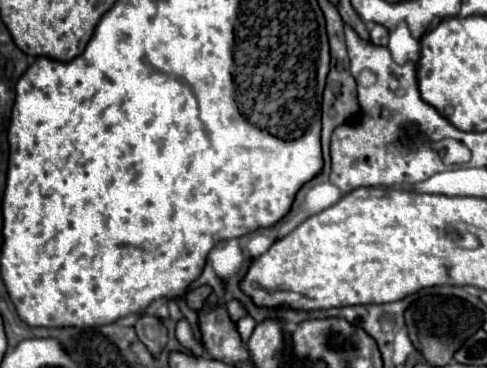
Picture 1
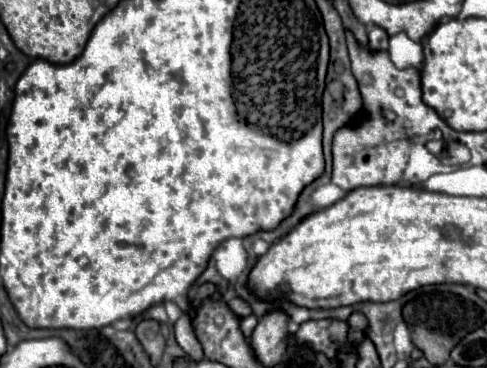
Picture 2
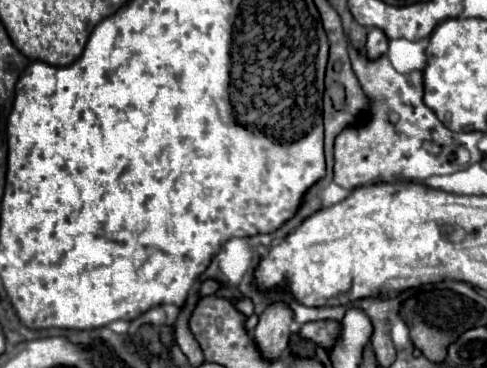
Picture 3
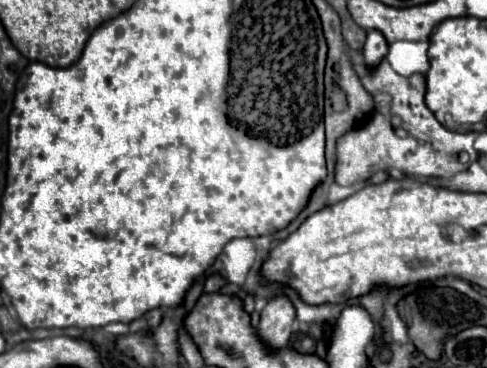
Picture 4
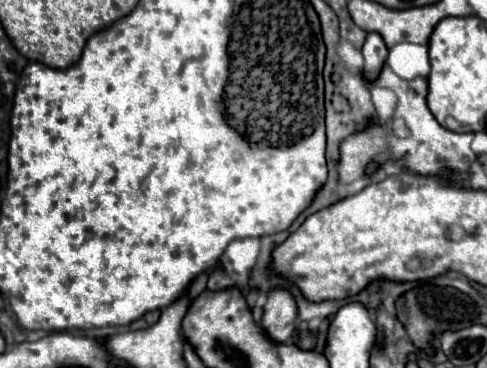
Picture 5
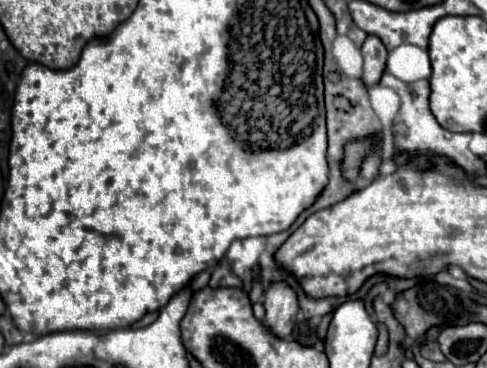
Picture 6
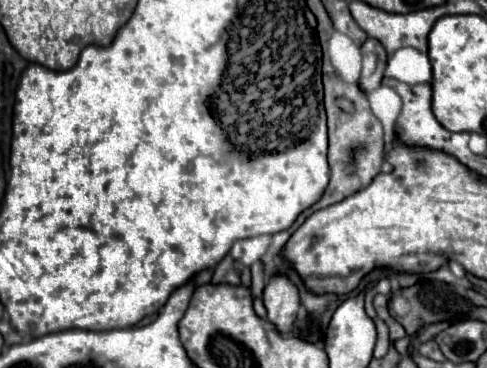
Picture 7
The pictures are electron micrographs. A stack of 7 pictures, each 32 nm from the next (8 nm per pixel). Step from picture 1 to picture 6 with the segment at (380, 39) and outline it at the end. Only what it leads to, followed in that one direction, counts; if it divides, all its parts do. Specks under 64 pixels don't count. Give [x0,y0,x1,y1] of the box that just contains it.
[362,36,388,88]

